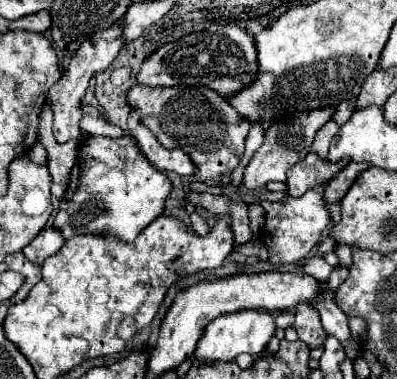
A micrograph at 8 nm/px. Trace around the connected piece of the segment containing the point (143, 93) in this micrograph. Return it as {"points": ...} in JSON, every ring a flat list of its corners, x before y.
{"points":[[135,84,127,92,127,104,141,114,141,122,157,136,161,146,183,148,197,168,193,176,199,182,231,172,243,156,251,124,209,88,149,88]]}

